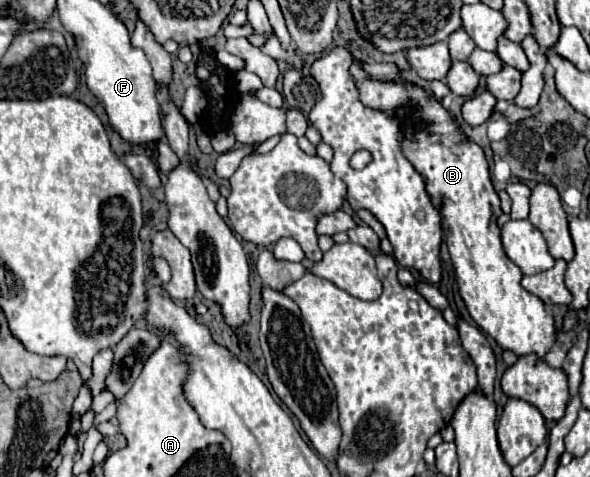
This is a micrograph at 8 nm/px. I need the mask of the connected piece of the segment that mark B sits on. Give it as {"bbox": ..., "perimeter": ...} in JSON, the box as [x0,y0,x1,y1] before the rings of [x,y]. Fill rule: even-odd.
{"bbox":[351,62,557,360],"perimeter":[[[359,62],[351,66],[351,74],[357,80],[361,102],[371,108],[389,110],[409,102],[419,104],[413,120],[425,120],[431,124],[419,130],[415,140],[405,140],[403,152],[419,170],[419,174],[423,174],[433,204],[441,208],[441,224],[455,268],[459,294],[477,326],[501,348],[511,350],[517,356],[539,354],[539,358],[545,360],[545,354],[553,348],[557,338],[555,318],[551,312],[547,312],[545,304],[537,296],[529,294],[521,286],[523,274],[503,250],[501,232],[497,228],[497,218],[501,214],[499,196],[491,184],[483,150],[469,142],[461,128],[451,120],[451,114],[441,104],[429,100],[429,96],[419,86],[397,86],[371,80],[361,70]]]}

